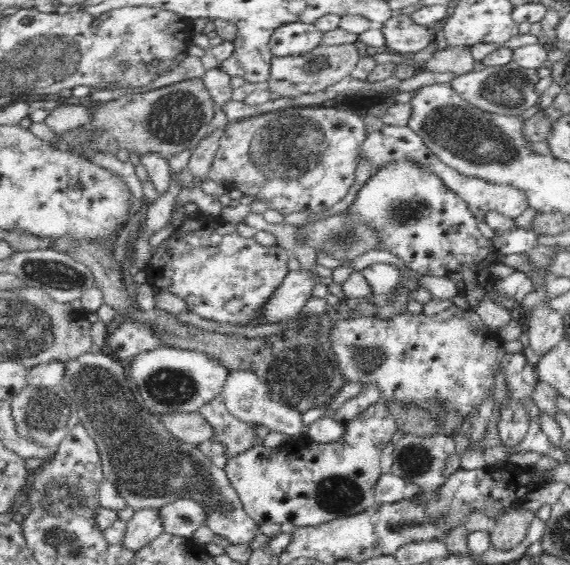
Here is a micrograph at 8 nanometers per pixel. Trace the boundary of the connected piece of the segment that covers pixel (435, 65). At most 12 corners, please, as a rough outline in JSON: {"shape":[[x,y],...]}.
{"shape":[[469,47],[439,51],[422,67],[429,71],[471,73],[476,61]]}

